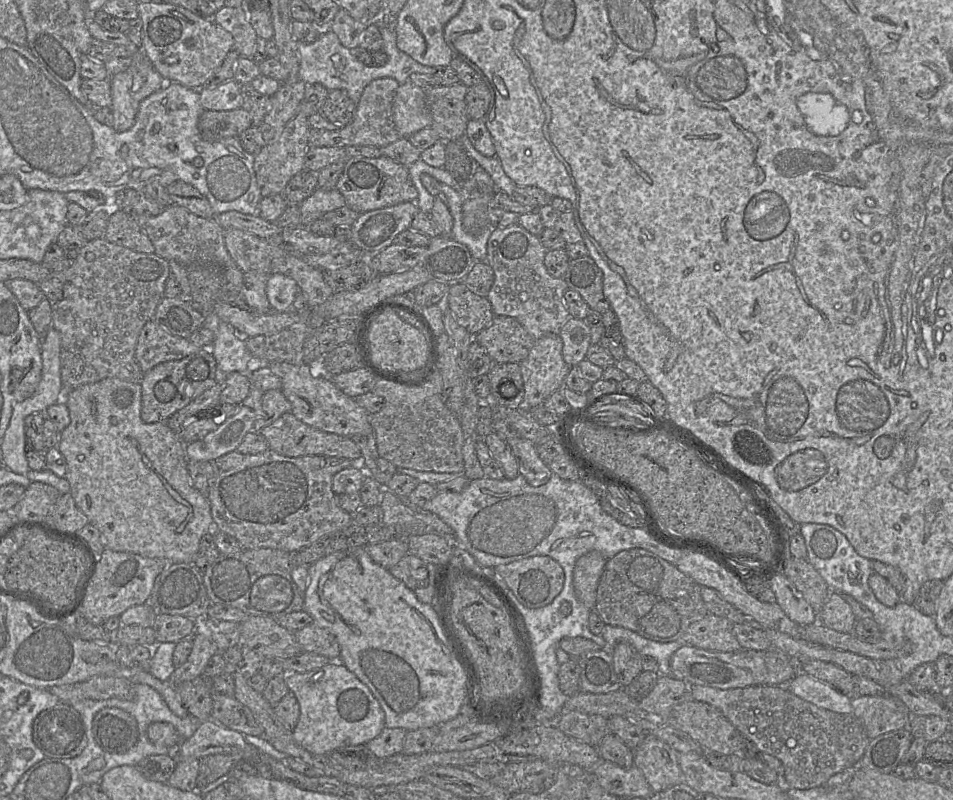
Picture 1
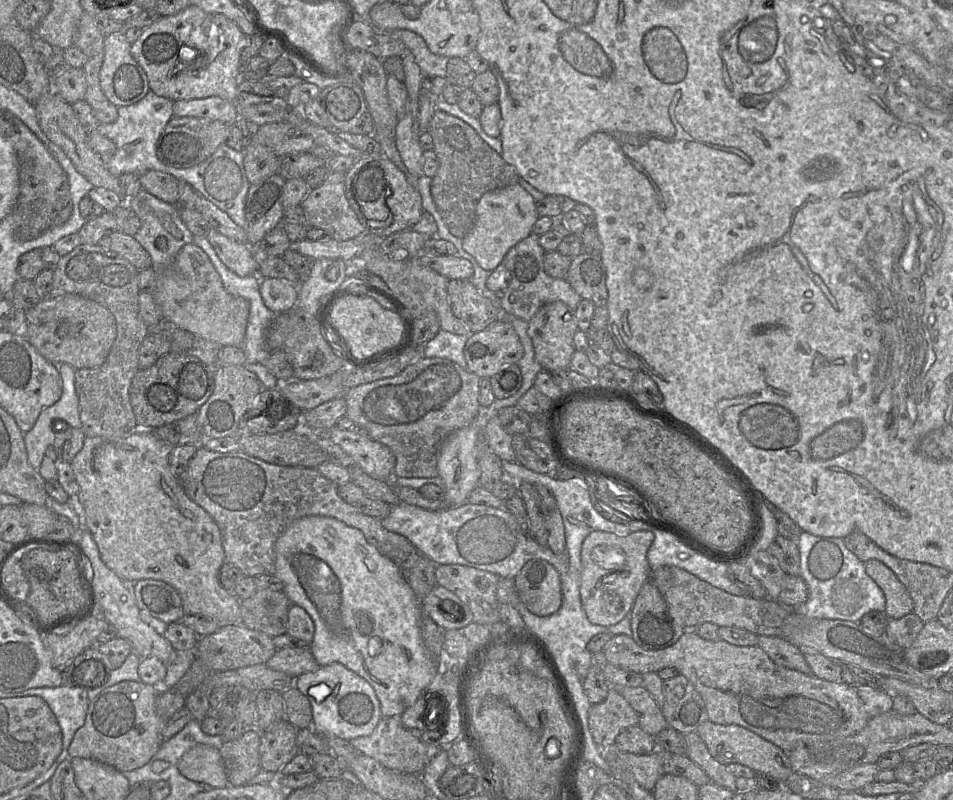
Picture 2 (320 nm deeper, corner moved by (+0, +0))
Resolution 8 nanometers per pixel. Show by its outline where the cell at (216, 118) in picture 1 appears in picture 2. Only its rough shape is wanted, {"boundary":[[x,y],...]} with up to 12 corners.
{"boundary":[[172,117],[156,143],[174,168],[200,164],[226,142],[228,125]]}

